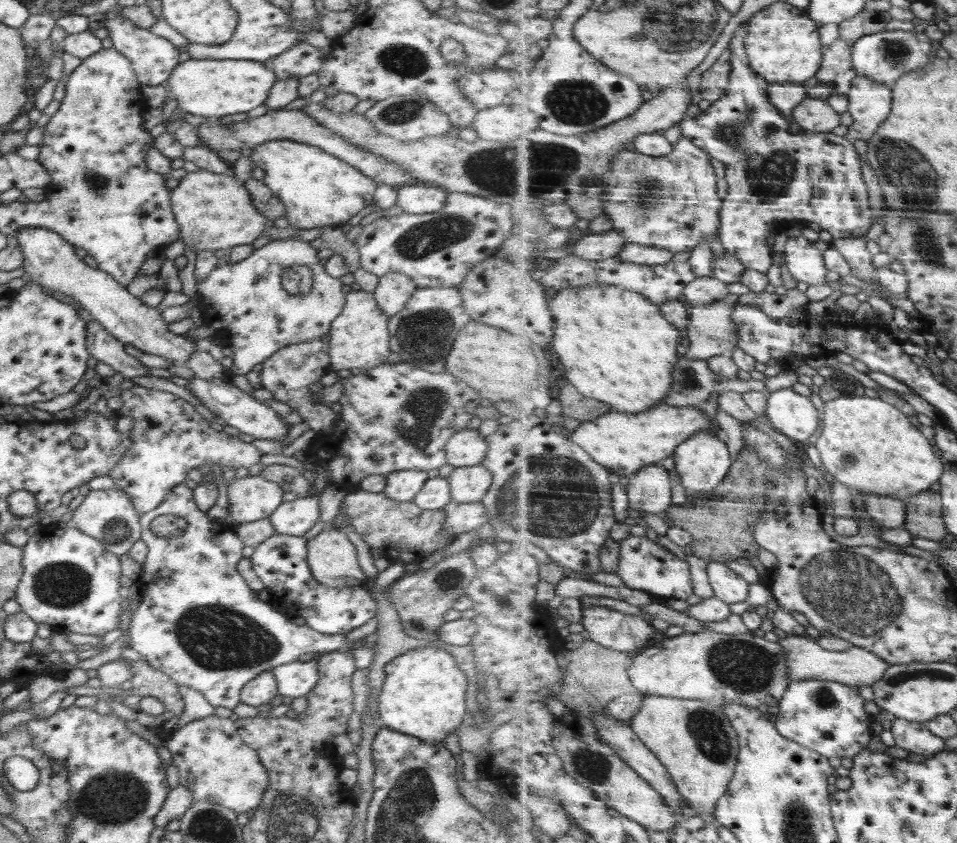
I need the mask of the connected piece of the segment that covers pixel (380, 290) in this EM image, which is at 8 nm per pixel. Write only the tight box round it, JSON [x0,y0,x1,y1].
[373,272,418,317]

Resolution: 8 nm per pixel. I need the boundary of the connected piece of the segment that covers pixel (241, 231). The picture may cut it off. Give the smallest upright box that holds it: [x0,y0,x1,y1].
[172,169,275,251]

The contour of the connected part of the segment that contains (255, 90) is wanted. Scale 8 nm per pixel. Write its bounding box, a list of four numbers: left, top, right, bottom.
[164,59,276,119]

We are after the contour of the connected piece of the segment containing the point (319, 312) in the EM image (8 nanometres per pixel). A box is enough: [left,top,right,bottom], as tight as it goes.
[197,239,347,376]

